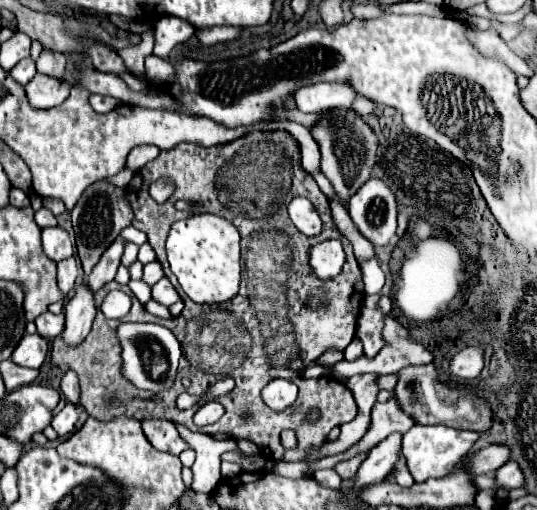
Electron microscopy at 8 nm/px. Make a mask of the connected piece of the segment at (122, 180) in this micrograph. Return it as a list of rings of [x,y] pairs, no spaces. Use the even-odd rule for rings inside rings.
[[[125,168],[125,170],[121,170],[119,174],[115,174],[113,178],[107,178],[107,182],[111,182],[111,184],[115,184],[115,186],[127,186],[129,182],[131,182],[131,178],[133,178],[133,170],[131,168]]]

